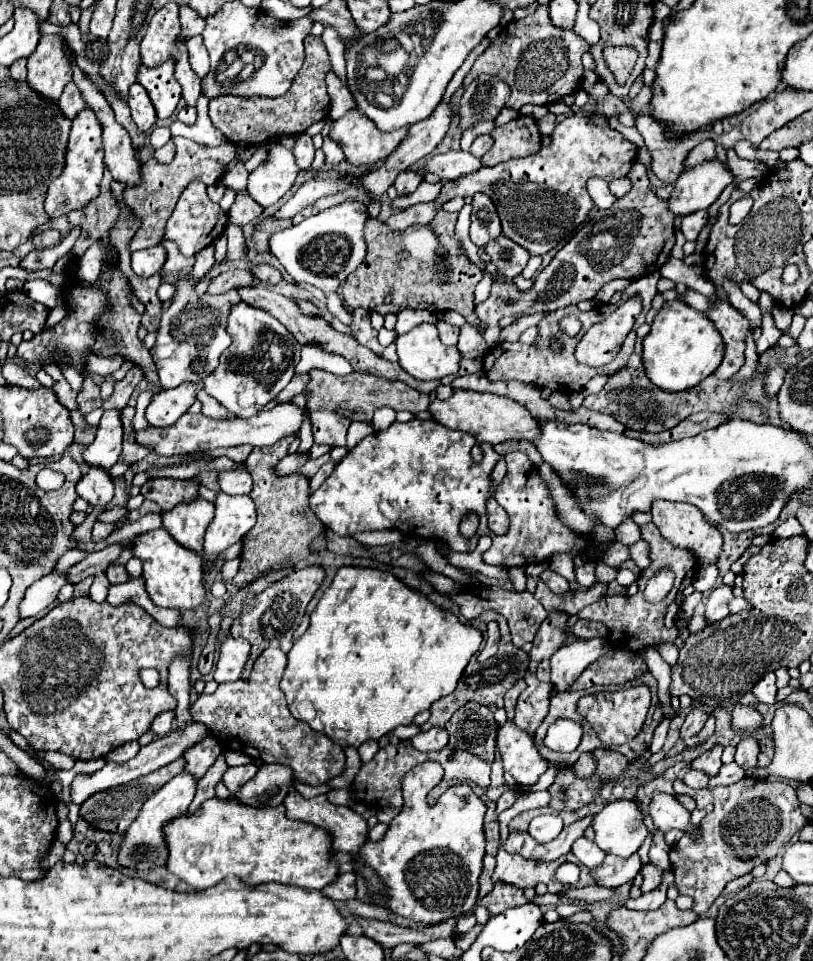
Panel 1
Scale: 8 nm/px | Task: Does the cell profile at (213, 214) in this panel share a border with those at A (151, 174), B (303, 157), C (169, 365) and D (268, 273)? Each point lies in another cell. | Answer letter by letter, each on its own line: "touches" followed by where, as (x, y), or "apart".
A: touches (178, 199)
B: apart
C: touches (203, 248)
D: apart

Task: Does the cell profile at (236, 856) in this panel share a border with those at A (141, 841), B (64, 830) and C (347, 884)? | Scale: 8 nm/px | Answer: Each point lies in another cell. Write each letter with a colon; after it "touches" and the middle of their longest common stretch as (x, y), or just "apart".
A: touches (163, 835)
B: apart
C: touches (329, 882)

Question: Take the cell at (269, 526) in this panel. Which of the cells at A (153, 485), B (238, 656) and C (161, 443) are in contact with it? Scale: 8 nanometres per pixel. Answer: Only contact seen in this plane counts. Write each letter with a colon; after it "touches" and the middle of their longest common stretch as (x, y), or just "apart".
A: apart
B: apart
C: touches (274, 443)

